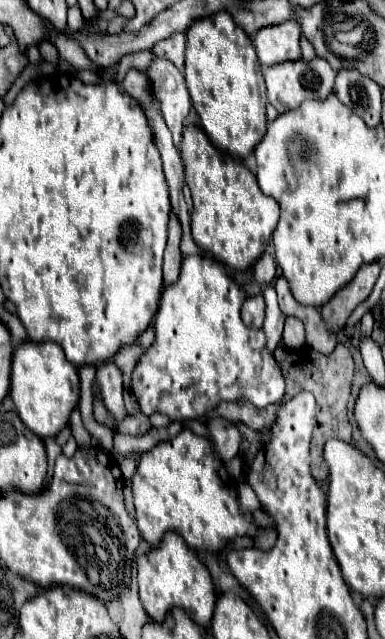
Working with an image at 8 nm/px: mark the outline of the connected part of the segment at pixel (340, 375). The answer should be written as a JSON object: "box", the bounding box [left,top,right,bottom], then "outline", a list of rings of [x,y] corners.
{"box":[274,344,354,482],"outline":[[[278,344],[278,348],[274,350],[274,360],[280,366],[284,380],[286,380],[286,394],[284,400],[296,396],[298,392],[306,390],[312,392],[316,396],[316,426],[312,432],[312,446],[310,446],[310,456],[312,456],[312,476],[318,482],[328,480],[328,466],[324,462],[324,444],[330,438],[340,438],[344,442],[352,442],[352,426],[348,420],[348,398],[350,398],[350,386],[352,386],[352,374],[354,374],[354,362],[352,362],[352,354],[344,344],[338,344],[330,354],[318,354],[312,348],[304,346],[304,348],[296,348],[296,350],[288,350],[282,348],[282,344]]]}

